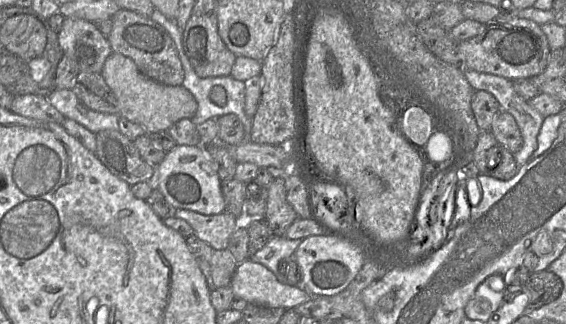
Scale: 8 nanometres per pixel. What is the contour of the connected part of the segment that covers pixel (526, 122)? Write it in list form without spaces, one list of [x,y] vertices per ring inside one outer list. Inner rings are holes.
[[[464,69],[464,75],[475,91],[491,93],[500,104],[501,111],[507,111],[514,117],[523,144],[513,155],[518,167],[524,165],[537,148],[537,136],[545,117],[516,92],[512,80],[471,69]]]

